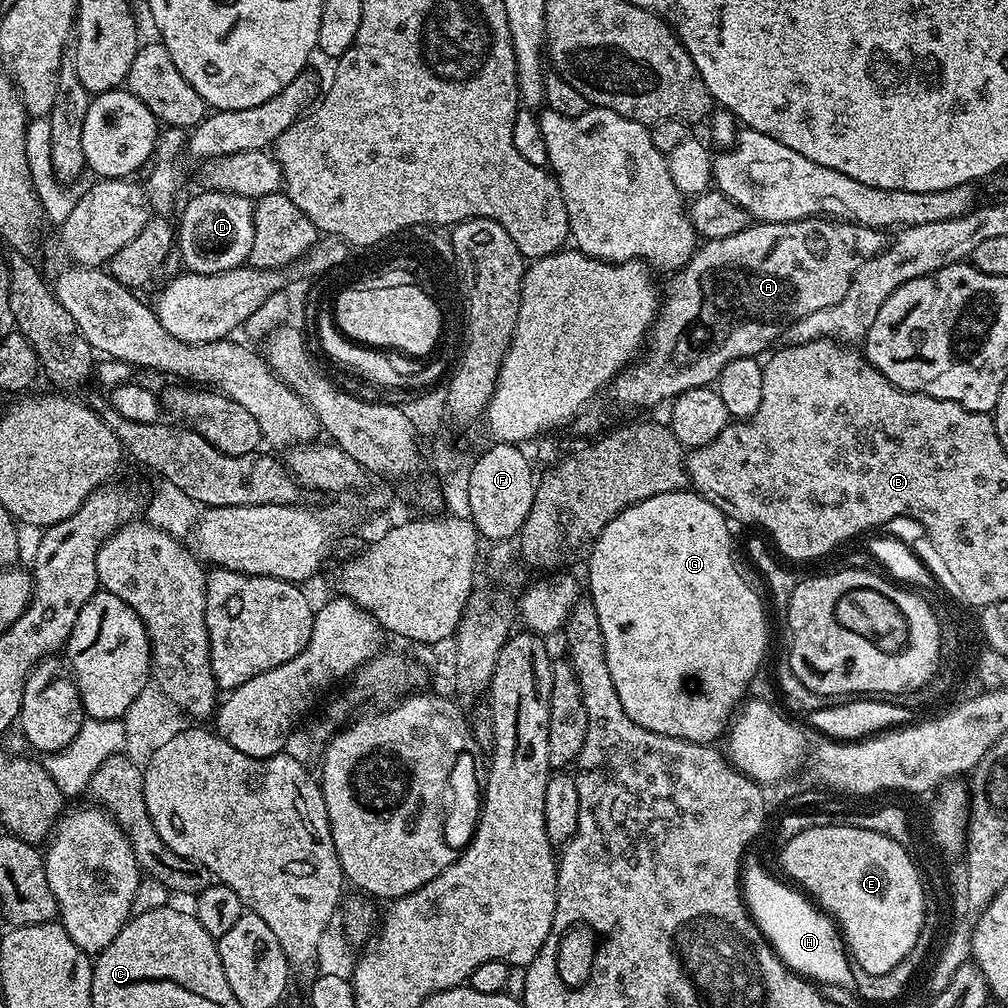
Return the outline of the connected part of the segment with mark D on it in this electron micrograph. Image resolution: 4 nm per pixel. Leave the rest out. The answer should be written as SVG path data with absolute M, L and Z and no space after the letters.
M200 190L200 193L184 208L178 220L178 256L184 259L184 268L189 272L215 274L241 267L250 254L250 246L254 246L254 204L245 196L233 192L214 192Z

